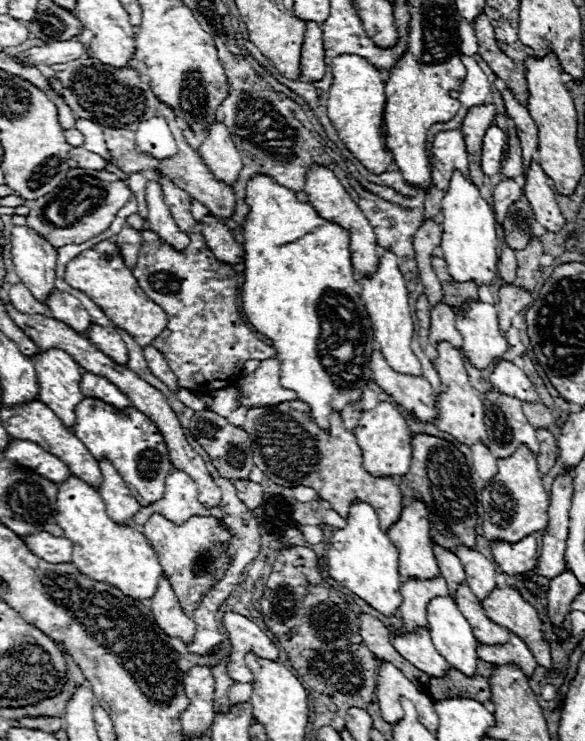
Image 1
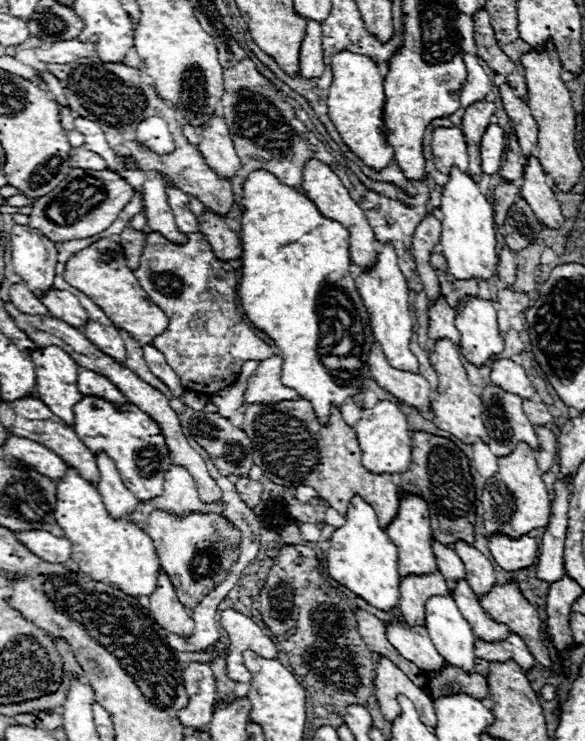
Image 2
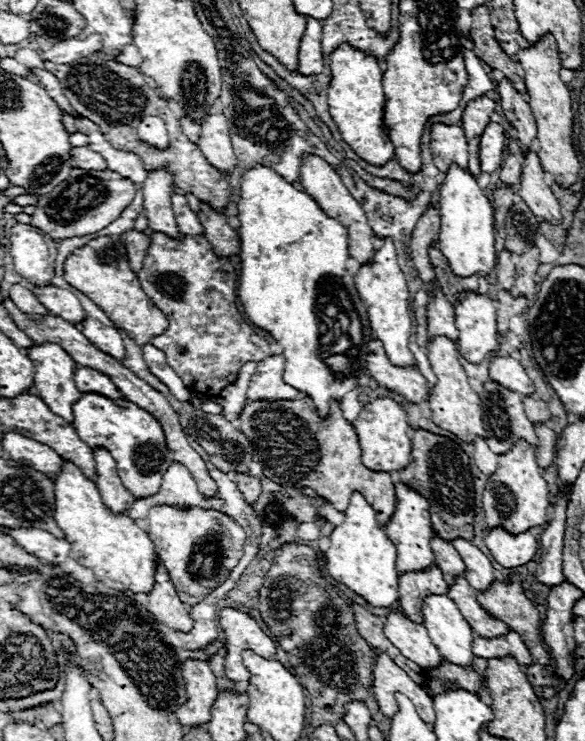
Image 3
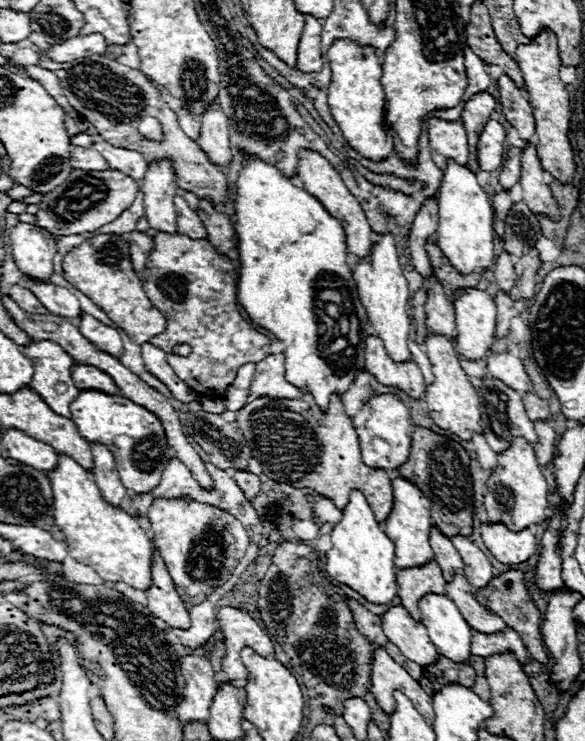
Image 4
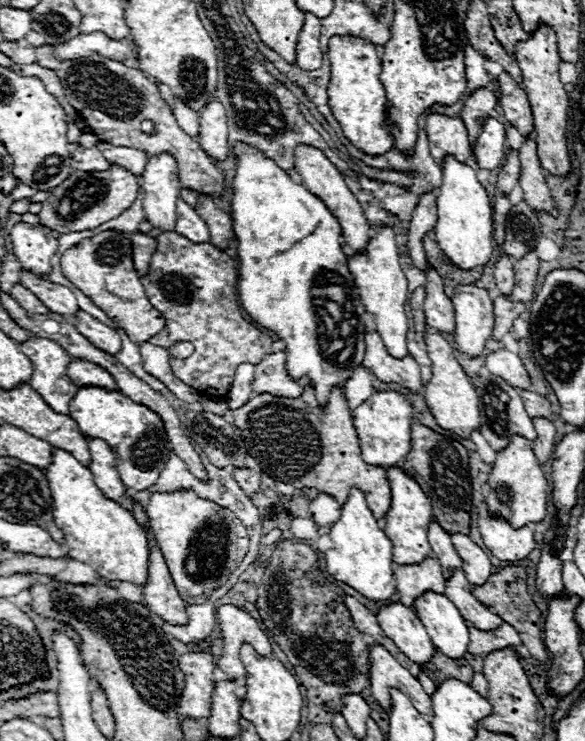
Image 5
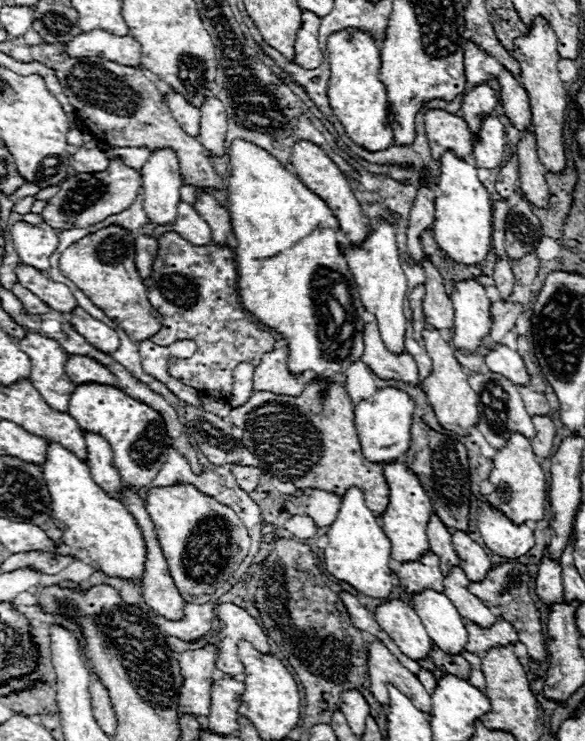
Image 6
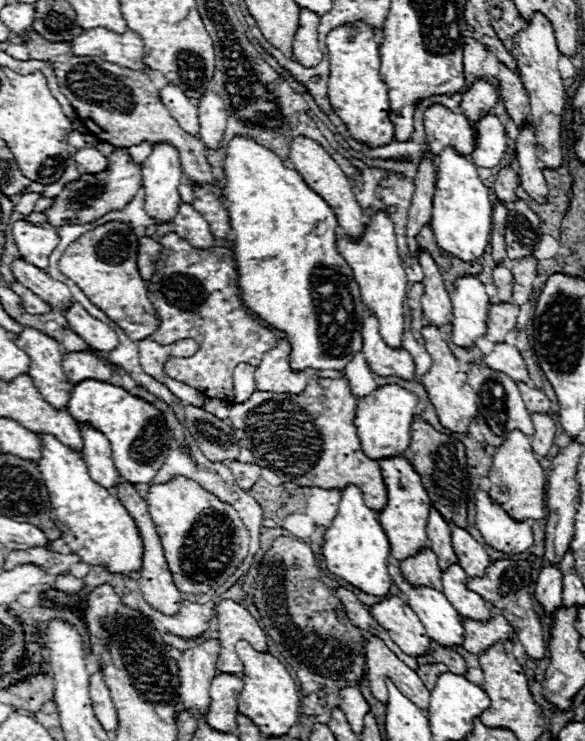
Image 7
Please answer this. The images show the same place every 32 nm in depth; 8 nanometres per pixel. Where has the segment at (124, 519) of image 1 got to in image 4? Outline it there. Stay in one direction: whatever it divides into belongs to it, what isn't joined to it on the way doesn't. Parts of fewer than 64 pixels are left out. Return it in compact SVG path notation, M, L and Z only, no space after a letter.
M90 444L90 450L94 456L94 482L98 484L102 496L120 508L124 498L128 498L128 490L120 482L112 452L104 444Z

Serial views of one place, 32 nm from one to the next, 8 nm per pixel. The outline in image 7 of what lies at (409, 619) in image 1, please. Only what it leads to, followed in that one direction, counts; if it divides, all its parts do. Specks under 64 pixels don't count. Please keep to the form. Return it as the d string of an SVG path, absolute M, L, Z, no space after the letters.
M430 548L418 552L416 558L400 562L400 572L408 584L442 590L442 570L438 566L438 556Z

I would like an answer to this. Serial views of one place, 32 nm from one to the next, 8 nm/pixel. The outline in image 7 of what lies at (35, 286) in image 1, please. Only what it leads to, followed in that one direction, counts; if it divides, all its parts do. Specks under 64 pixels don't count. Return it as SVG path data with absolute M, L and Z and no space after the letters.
M26 220L14 222L12 238L16 242L16 248L22 260L28 260L28 264L34 264L36 268L42 268L42 270L48 268L48 258L60 240L54 226L50 224L36 226Z

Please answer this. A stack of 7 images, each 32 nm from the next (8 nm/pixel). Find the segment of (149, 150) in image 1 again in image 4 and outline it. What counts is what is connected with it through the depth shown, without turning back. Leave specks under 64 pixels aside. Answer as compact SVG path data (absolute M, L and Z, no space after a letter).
M144 118L138 132L142 132L142 136L146 136L148 140L162 140L162 124L158 124L158 120L154 118Z

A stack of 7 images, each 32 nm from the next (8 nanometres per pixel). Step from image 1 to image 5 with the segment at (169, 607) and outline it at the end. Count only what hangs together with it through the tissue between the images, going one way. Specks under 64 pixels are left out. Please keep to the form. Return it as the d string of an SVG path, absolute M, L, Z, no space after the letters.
M148 532L150 540L150 568L148 568L148 584L142 588L146 598L146 608L166 620L168 624L188 624L186 604L180 598L172 576L168 572L166 560L162 560L162 552L156 546L154 536Z

